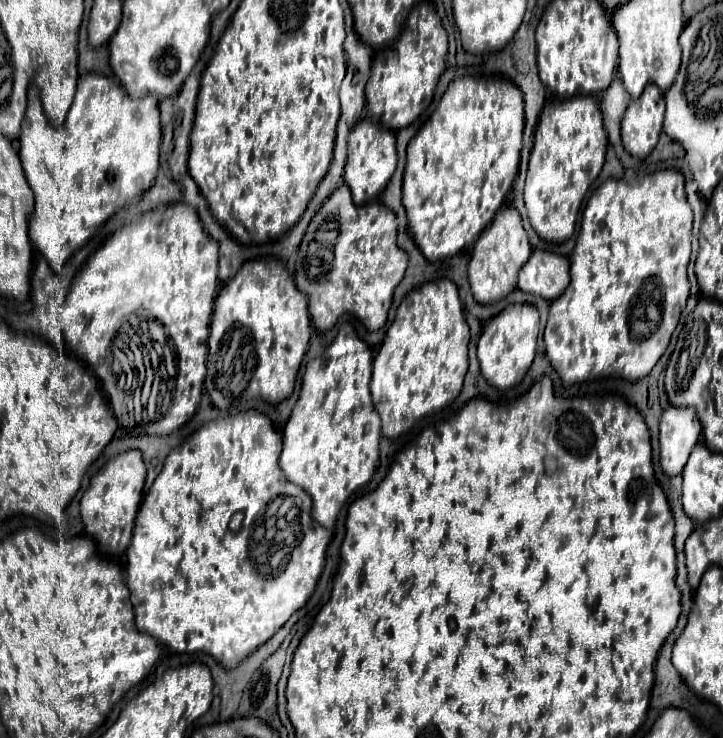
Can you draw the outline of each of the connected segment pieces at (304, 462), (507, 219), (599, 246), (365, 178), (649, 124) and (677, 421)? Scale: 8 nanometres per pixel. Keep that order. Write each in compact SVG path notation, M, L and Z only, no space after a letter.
M342 323L336 339L318 359L306 365L302 377L300 397L292 409L288 423L284 425L284 449L280 455L280 467L288 481L300 485L312 497L312 517L326 529L334 529L342 503L364 483L370 481L378 463L380 443L380 415L370 399L370 373L372 373L372 349L358 337L352 323Z
M514 205L502 207L494 215L492 223L478 235L470 253L468 277L470 277L474 299L480 303L492 303L492 301L500 301L502 297L506 297L516 287L518 271L528 261L530 253L532 253L532 247L522 227L522 217L518 209Z
M660 169L638 179L606 179L588 199L582 227L570 255L570 285L550 303L544 329L546 357L560 375L562 385L582 383L594 377L616 375L628 381L646 377L666 351L690 295L686 267L690 261L692 207L684 193L684 175L676 169Z
M368 119L358 121L352 127L352 133L348 133L348 161L346 161L344 183L350 187L356 205L380 197L382 189L388 185L392 173L396 171L396 163L398 163L396 137L390 129L380 129L380 125L372 125L372 121Z
M648 83L644 93L628 105L622 121L622 141L630 155L640 159L648 157L648 153L658 143L658 135L662 131L662 115L664 115L664 99L658 85Z
M676 405L664 409L660 417L660 463L666 475L682 473L700 433L702 425L694 409L676 409Z

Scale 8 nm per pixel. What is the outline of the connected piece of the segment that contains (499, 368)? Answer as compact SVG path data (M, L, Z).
M514 303L488 319L482 325L482 333L478 339L478 361L482 375L490 385L498 389L510 389L520 383L532 365L536 353L536 337L538 337L538 311L530 303Z

